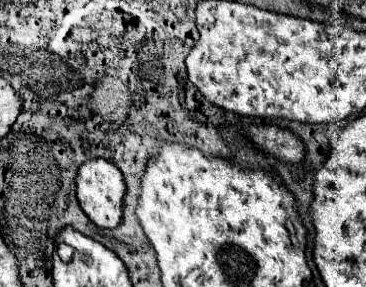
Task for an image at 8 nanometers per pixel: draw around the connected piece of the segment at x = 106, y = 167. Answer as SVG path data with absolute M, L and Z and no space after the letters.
M98 157L98 159L88 159L86 163L82 163L78 167L78 175L76 175L76 197L78 197L78 203L80 203L82 211L98 227L112 229L112 227L116 227L120 223L120 219L122 219L124 193L126 193L126 185L124 185L124 179L122 179L120 169L114 167L114 163Z

